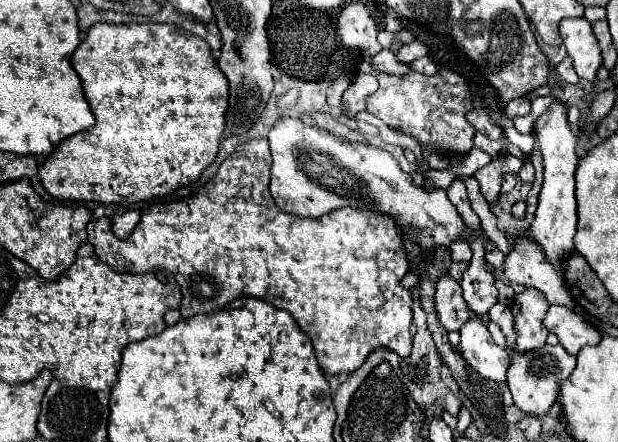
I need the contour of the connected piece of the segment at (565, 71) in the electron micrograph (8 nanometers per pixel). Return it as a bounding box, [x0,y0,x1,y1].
[557,56,579,84]

